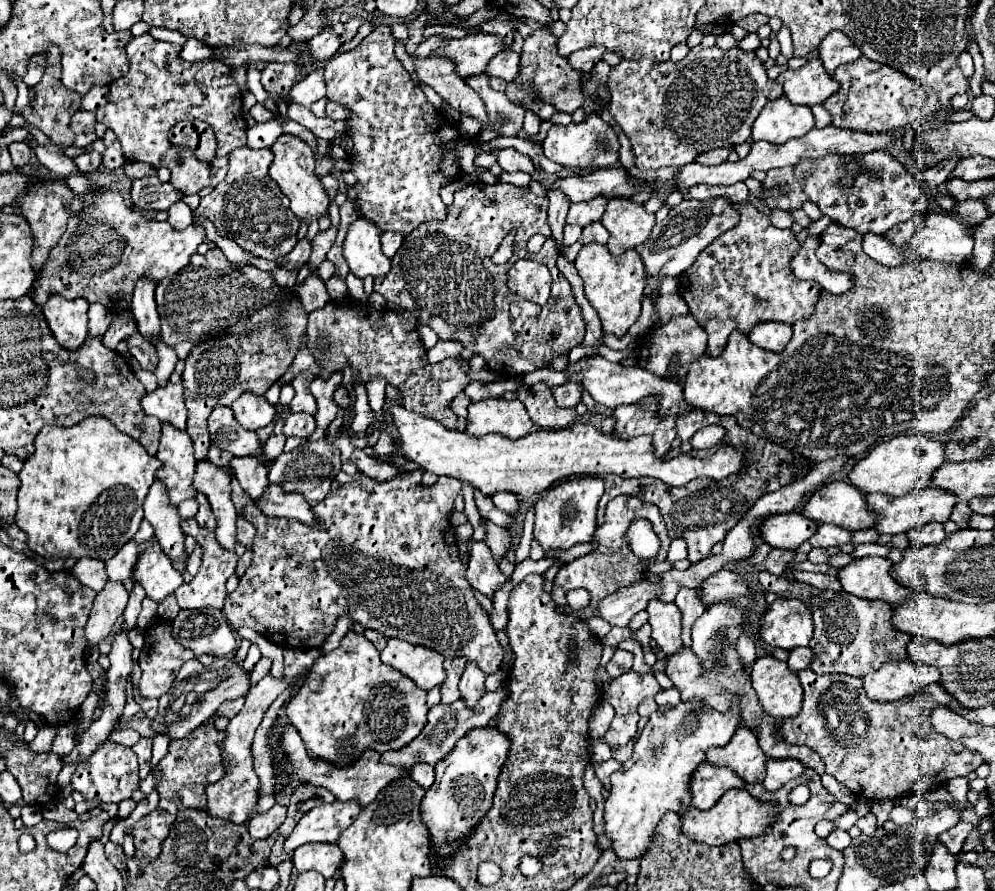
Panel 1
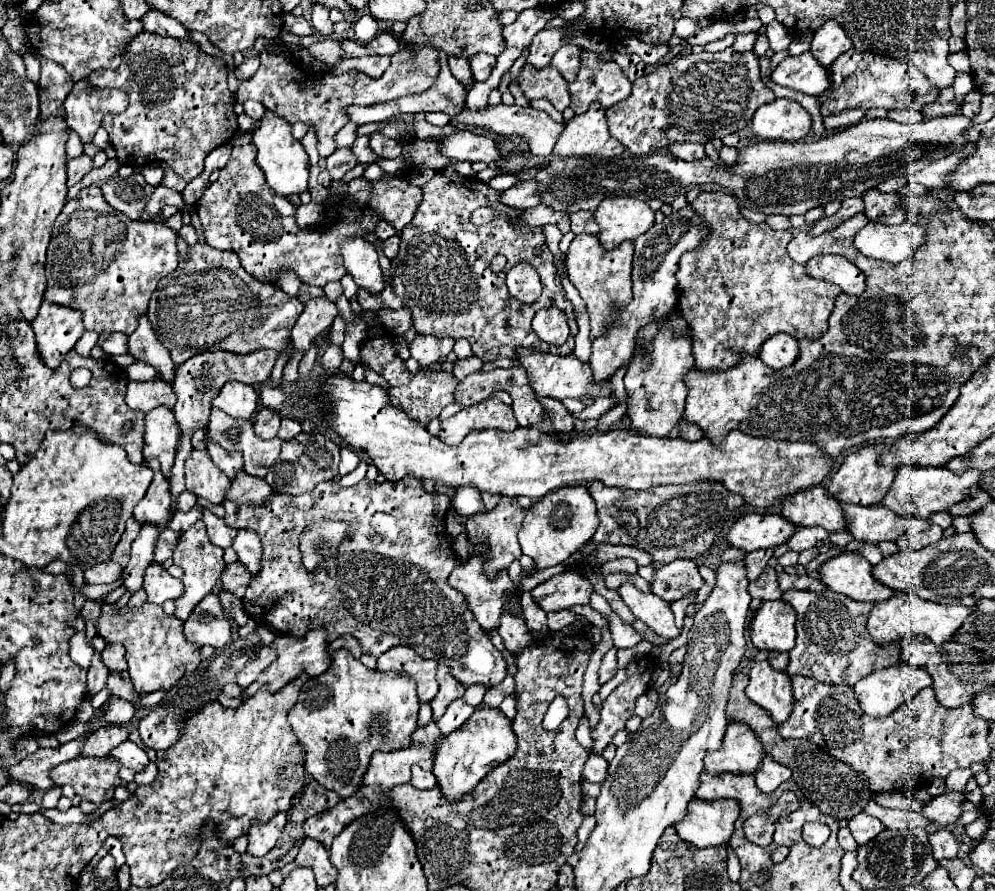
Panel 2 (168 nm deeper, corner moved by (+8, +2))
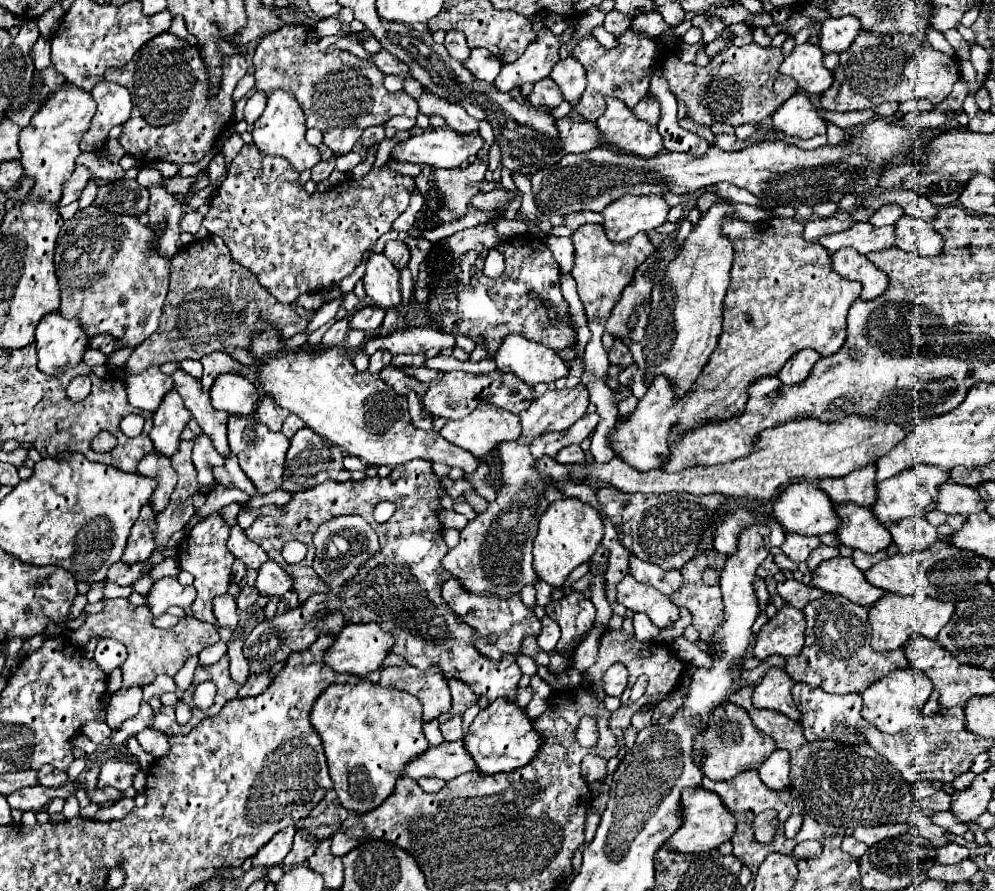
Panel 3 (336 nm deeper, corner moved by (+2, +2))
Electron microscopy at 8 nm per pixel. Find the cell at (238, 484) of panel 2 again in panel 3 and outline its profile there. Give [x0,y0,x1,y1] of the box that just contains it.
[213,453,257,495]

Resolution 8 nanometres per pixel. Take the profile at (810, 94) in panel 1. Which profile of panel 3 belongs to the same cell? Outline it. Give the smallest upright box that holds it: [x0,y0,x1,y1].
[779,45,833,95]

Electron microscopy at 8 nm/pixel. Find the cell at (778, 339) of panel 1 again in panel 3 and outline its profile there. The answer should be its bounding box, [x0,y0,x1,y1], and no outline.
[779,349,819,385]

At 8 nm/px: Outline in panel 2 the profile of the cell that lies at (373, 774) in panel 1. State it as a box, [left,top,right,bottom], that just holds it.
[363,743,435,789]

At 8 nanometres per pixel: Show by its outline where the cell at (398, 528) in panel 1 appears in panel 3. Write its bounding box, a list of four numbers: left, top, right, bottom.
[245,459,523,703]

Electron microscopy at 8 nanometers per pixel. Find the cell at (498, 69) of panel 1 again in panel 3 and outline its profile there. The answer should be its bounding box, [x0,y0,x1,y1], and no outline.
[463,49,503,83]

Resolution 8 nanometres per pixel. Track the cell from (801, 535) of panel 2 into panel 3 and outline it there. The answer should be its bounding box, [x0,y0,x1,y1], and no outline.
[781,533,821,563]

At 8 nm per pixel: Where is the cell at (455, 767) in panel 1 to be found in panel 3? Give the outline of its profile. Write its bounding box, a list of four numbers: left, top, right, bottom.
[463,699,541,775]

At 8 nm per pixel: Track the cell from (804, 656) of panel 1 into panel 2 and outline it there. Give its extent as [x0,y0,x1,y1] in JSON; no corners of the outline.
[767,651,789,671]

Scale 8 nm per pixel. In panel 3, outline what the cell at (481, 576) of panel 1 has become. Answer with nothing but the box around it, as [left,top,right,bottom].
[443,577,541,661]

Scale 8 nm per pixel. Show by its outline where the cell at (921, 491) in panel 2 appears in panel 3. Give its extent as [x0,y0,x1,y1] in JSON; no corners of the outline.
[871,465,951,525]

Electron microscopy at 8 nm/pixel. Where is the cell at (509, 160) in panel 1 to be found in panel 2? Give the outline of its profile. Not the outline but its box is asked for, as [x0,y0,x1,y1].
[439,131,501,163]

